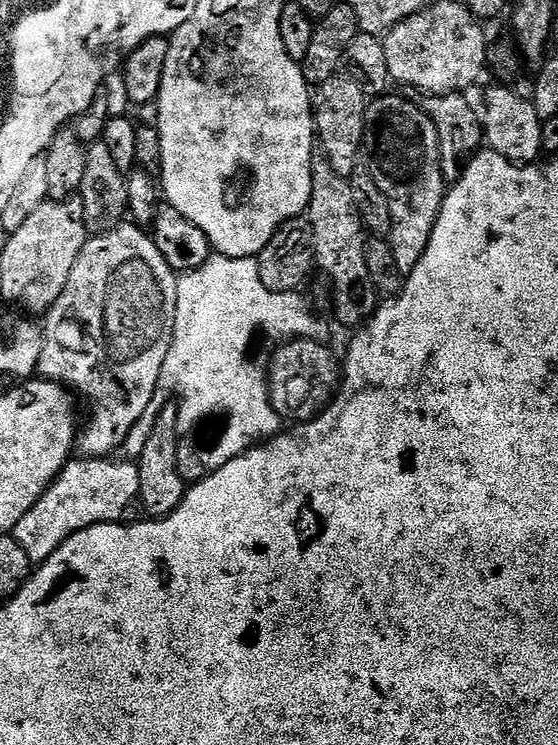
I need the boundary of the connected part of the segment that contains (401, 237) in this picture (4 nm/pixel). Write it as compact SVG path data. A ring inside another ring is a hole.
M377 95L369 103L368 113L364 116L364 135L369 145L376 144L370 172L383 181L382 187L390 202L392 253L398 262L398 270L407 274L418 266L422 254L426 254L430 234L446 195L446 181L434 122L417 101L415 104L404 96L390 95Z

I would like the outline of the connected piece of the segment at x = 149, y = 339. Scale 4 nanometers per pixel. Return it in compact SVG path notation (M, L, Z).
M123 222L117 225L116 228L110 229L106 233L100 235L93 235L88 239L86 243L82 246L82 254L78 254L78 262L74 262L74 271L76 271L76 382L70 382L70 378L62 378L62 376L56 376L55 378L60 378L60 384L67 386L73 393L85 396L86 399L92 403L93 416L88 420L88 429L81 431L78 436L78 448L85 457L88 458L108 458L113 455L111 453L115 450L123 449L124 439L126 434L130 434L130 430L134 430L134 426L142 418L142 414L146 414L146 410L152 406L153 400L156 398L157 391L160 386L160 375L162 374L162 362L166 362L166 350L170 350L170 342L174 338L174 310L176 309L176 299L178 298L178 286L176 285L178 274L176 271L168 265L166 258L162 258L162 250L158 250L158 246L154 243L151 235L143 227L137 226L132 222Z

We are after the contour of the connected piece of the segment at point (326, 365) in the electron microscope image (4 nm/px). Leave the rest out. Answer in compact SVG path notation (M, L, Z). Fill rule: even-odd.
M289 340L281 343L280 348L272 356L272 361L266 364L266 379L268 382L268 397L278 415L288 422L307 422L320 415L333 400L337 399L338 389L342 384L342 364L327 348L327 343L318 340Z

